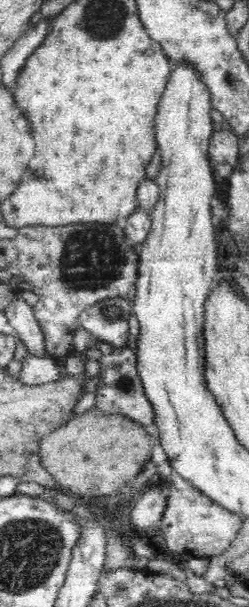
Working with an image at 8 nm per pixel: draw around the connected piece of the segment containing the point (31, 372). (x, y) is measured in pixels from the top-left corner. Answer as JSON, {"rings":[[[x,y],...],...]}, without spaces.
{"rings":[[[31,354],[24,355],[18,380],[24,386],[51,383],[59,376],[63,368],[51,356],[39,357]]]}

